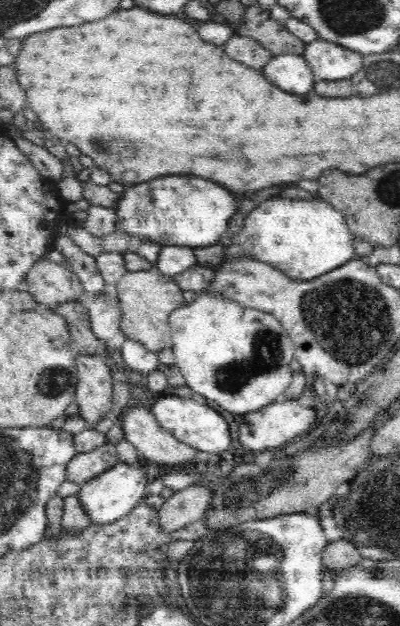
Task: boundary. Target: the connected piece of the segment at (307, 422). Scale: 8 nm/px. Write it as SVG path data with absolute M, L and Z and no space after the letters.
M285 398L271 402L261 410L245 414L247 416L243 416L243 422L239 424L239 442L249 452L265 452L269 448L277 448L308 430L316 419L315 408L304 406L296 399Z

